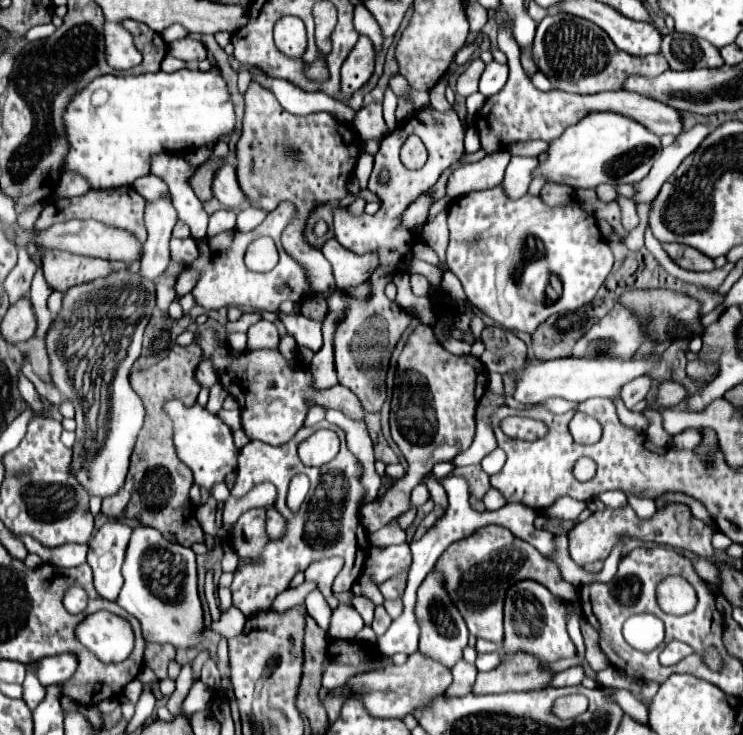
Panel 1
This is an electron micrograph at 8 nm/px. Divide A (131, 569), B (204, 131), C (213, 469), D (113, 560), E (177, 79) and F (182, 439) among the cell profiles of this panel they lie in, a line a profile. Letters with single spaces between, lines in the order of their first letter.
A
B E
C F
D

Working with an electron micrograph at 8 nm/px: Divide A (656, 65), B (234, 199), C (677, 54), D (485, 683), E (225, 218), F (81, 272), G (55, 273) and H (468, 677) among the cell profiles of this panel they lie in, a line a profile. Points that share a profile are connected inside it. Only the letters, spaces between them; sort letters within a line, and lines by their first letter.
A
B
C
D
E
F G
H

